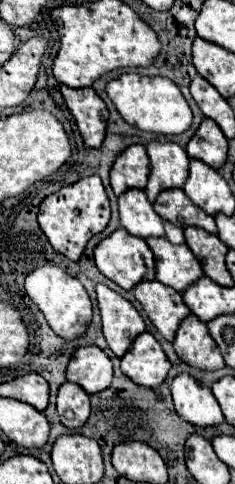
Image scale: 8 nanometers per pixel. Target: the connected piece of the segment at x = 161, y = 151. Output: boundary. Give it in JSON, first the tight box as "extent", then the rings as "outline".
{"extent":[146,141,188,203],"outline":[[[150,141],[146,145],[150,157],[150,177],[146,195],[154,203],[162,189],[182,187],[188,177],[188,155],[174,141]]]}

